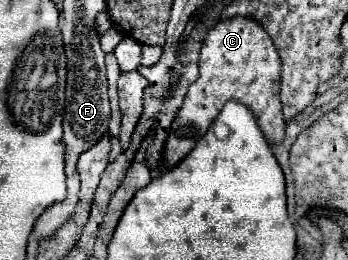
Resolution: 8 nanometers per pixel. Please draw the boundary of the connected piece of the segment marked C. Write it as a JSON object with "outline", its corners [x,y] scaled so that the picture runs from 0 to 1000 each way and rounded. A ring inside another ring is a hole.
{"outline":[[[695,62],[632,77],[586,146],[569,254],[575,292],[557,323],[546,323],[529,400],[494,469],[483,546],[471,562],[471,654],[500,646],[517,615],[529,615],[529,600],[540,600],[540,585],[586,523],[586,508],[603,492],[655,385],[690,385],[695,400],[724,415],[770,546],[810,546],[822,485],[805,400],[810,246],[782,146],[736,77]]]}

